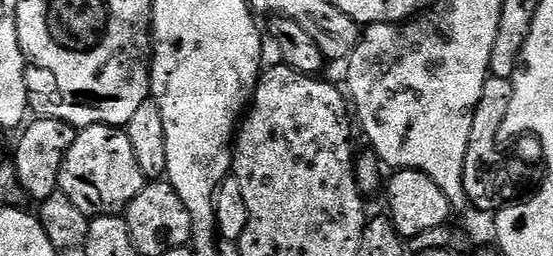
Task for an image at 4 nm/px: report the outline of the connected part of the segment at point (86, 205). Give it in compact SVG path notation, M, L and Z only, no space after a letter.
M90 125L81 130L60 167L58 180L60 192L91 219L121 214L126 204L136 199L143 184L140 163L136 163L128 135L113 125Z

